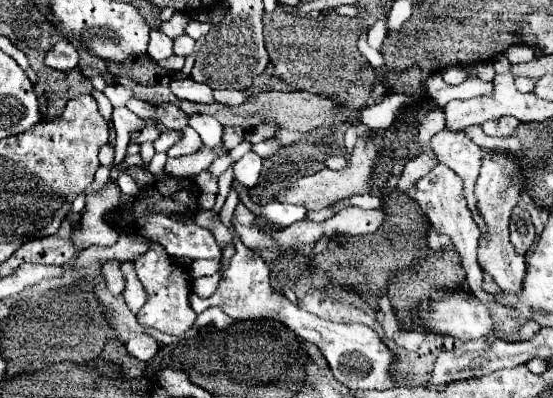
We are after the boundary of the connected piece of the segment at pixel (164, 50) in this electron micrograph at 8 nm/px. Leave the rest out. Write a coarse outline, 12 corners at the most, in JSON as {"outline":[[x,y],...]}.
{"outline":[[150,29],[148,55],[154,61],[172,55],[172,39]]}

